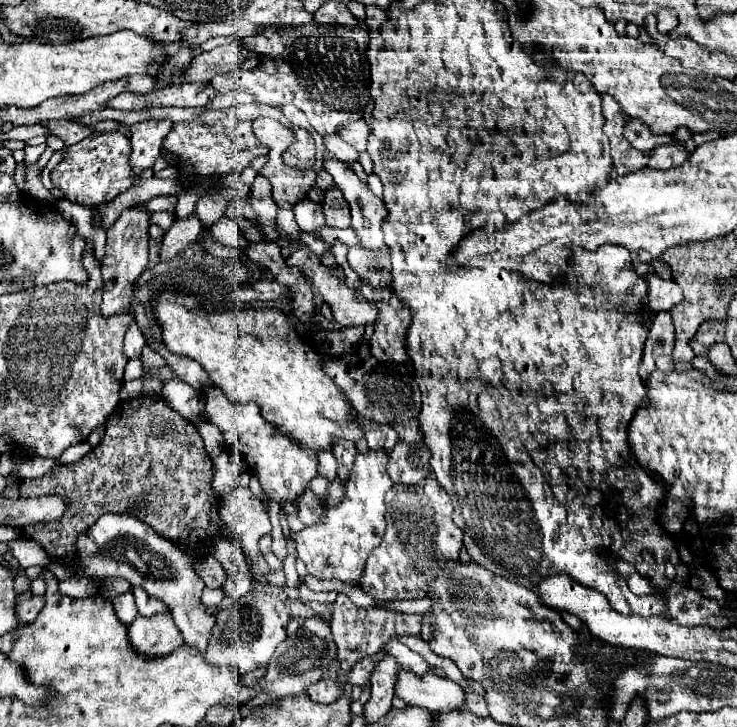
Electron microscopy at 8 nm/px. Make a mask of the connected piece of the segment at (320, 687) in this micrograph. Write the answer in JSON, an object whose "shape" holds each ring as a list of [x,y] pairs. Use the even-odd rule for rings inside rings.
{"shape":[[[324,677],[324,681],[320,681],[320,683],[316,683],[316,685],[310,685],[310,687],[306,689],[306,693],[308,693],[310,699],[316,701],[316,703],[332,703],[332,701],[336,701],[336,699],[342,695],[340,687],[338,687],[336,681],[330,679],[330,677]]]}

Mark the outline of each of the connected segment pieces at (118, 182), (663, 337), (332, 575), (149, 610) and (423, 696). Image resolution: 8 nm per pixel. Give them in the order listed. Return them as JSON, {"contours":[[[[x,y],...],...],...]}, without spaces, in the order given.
{"contours":[[[[100,133],[66,149],[66,157],[52,171],[52,183],[64,197],[80,205],[100,205],[102,201],[112,201],[118,193],[124,193],[135,184],[134,174],[129,165],[131,142],[122,133]]],[[[669,311],[657,313],[652,319],[650,335],[644,343],[644,355],[640,361],[640,377],[648,377],[648,373],[660,369],[660,371],[672,371],[674,361],[672,361],[672,349],[674,349],[674,327],[672,327],[672,317]]],[[[384,449],[356,453],[352,473],[344,481],[344,499],[338,507],[328,507],[318,525],[304,527],[298,533],[292,533],[296,547],[296,557],[306,565],[308,573],[320,580],[340,579],[350,585],[360,583],[362,569],[370,551],[380,543],[386,529],[386,503],[384,497],[394,485],[386,465],[390,453]]],[[[132,587],[132,593],[134,593],[136,607],[138,607],[138,613],[140,613],[140,615],[150,617],[150,615],[154,615],[154,613],[160,613],[160,611],[166,611],[166,609],[168,609],[162,601],[150,597],[142,587]]],[[[400,669],[396,683],[396,695],[408,705],[434,709],[434,711],[462,711],[466,705],[466,691],[448,677],[434,673],[416,675]]]]}

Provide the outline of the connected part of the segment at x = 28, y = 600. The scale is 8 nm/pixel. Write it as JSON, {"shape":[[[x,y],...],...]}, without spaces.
{"shape":[[[24,591],[18,595],[18,619],[20,623],[32,623],[36,621],[40,609],[44,607],[44,595],[34,595],[32,591]]]}

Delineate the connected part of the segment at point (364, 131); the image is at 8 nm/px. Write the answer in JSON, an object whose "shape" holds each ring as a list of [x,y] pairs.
{"shape":[[[360,119],[360,121],[352,123],[352,125],[346,125],[340,131],[340,137],[344,141],[348,141],[352,147],[356,147],[358,153],[366,151],[366,139],[368,139],[368,135],[370,135],[370,127],[366,125],[364,119]]]}

